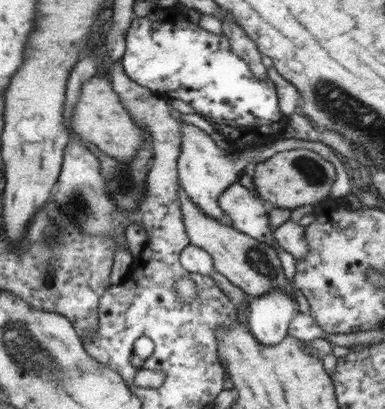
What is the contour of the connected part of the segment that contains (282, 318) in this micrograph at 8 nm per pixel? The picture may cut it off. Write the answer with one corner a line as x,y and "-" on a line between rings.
277,288
251,297
246,328
260,344
277,345
289,331
289,323
298,313
298,303
289,292

